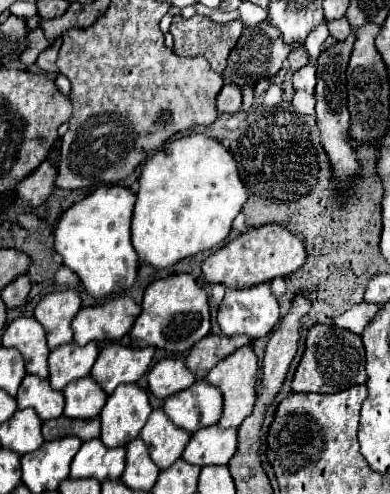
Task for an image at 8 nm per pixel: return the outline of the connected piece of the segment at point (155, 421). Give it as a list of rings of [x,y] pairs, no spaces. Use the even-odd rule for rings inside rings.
[[[162,408],[152,410],[148,424],[142,428],[140,438],[146,442],[152,460],[162,468],[170,468],[184,452],[190,436],[186,430],[176,428]]]

